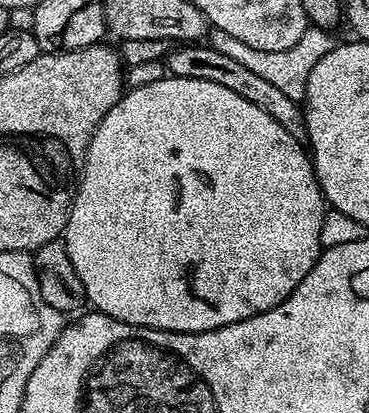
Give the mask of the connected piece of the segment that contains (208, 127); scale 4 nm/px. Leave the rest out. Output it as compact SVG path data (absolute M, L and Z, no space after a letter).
M165 77L161 81L153 81L153 85L130 88L123 98L113 105L113 109L109 109L109 113L105 113L105 117L97 125L91 138L91 144L87 147L87 159L83 163L79 186L75 189L75 199L71 202L71 212L67 214L67 230L63 232L61 239L67 244L69 261L73 261L73 269L77 269L77 277L81 277L81 285L85 285L87 303L94 310L113 317L117 321L125 321L129 325L196 335L202 331L212 331L225 325L233 325L237 321L248 319L257 313L265 313L269 309L281 305L281 301L288 299L293 293L293 289L297 289L297 285L301 285L301 281L305 281L309 269L313 269L313 265L319 259L321 254L321 221L327 210L329 207L324 200L323 191L319 187L319 179L315 176L315 165L311 162L308 148L300 140L294 139L289 133L285 133L283 126L273 117L269 117L269 113L265 113L265 109L257 109L257 105L253 105L253 101L245 101L245 97L237 97L237 93L233 93L233 89L225 89L225 85L217 85L217 81Z

